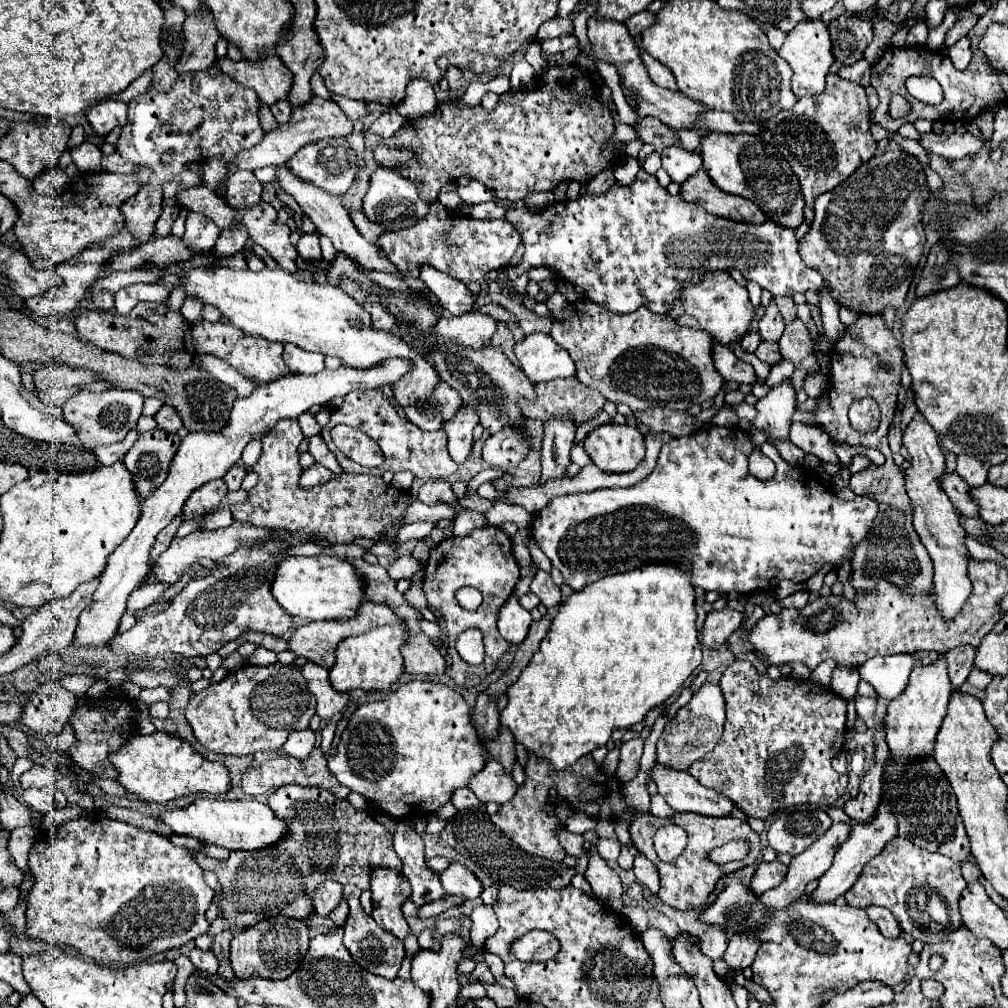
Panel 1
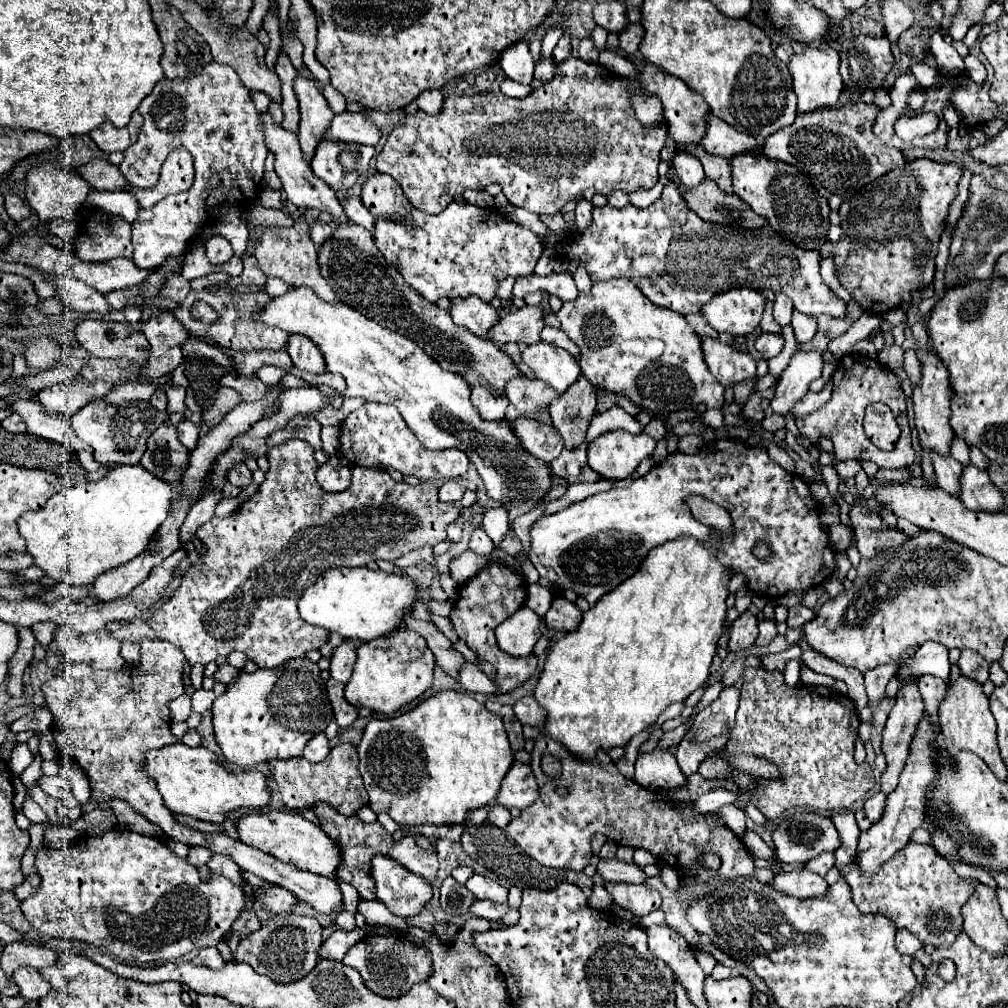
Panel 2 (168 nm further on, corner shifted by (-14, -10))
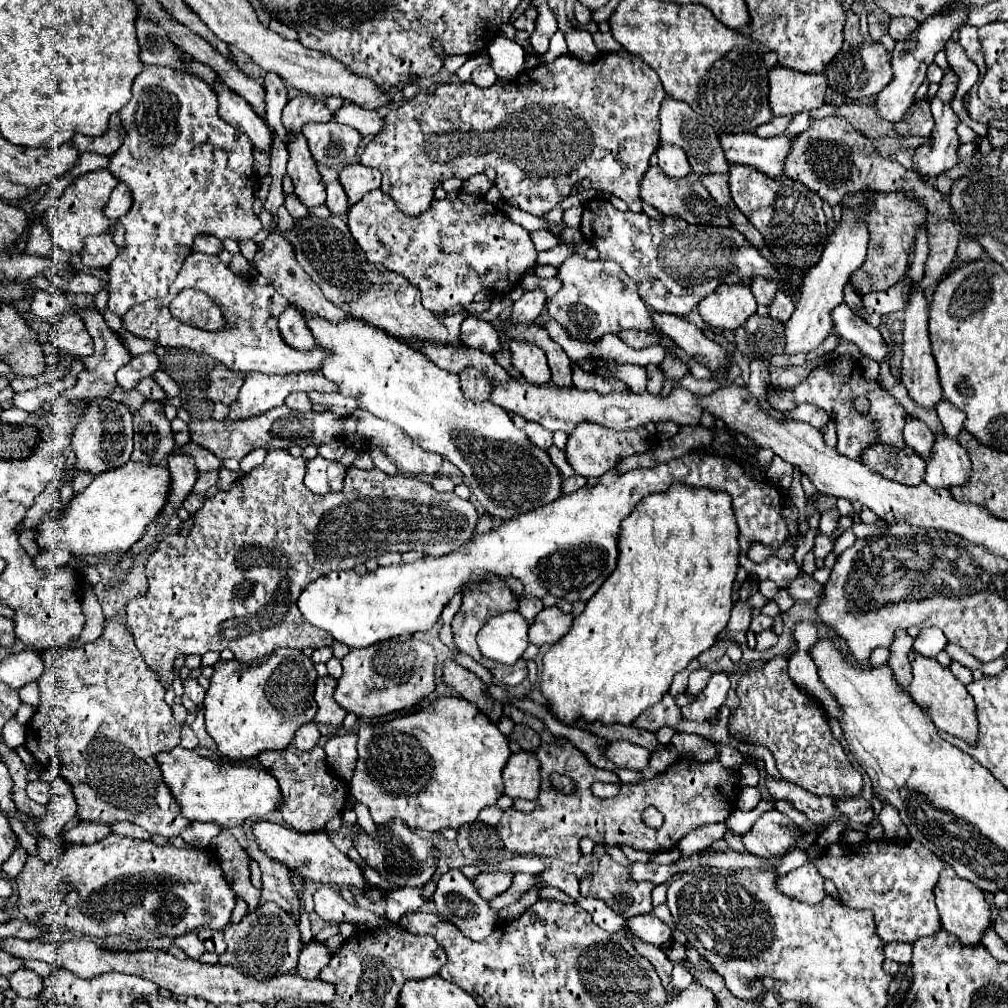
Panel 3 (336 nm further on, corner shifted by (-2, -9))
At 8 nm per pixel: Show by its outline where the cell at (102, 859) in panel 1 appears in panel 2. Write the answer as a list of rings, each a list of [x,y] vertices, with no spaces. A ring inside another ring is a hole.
[[[110,829],[102,835],[92,835],[92,837],[84,837],[80,839],[74,847],[68,849],[46,849],[40,847],[36,853],[36,869],[38,875],[42,879],[40,889],[28,897],[20,907],[22,913],[26,917],[26,921],[42,935],[42,937],[54,937],[54,939],[70,939],[70,941],[78,941],[78,943],[88,943],[112,957],[116,957],[118,961],[132,965],[132,967],[158,967],[164,965],[168,961],[174,961],[182,955],[186,955],[192,949],[204,949],[204,947],[216,947],[218,941],[230,931],[230,925],[238,919],[240,911],[244,909],[244,895],[242,889],[232,885],[226,877],[218,877],[212,875],[208,881],[202,881],[198,875],[198,869],[194,865],[190,865],[186,859],[178,857],[164,841],[156,839],[156,837],[148,837],[136,831],[128,831],[128,829]]]

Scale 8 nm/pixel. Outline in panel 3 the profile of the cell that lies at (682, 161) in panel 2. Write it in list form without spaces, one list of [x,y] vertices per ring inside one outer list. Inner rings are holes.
[[[660,144],[658,146],[658,166],[664,170],[670,178],[684,178],[690,174],[690,166],[686,160],[686,154],[680,146],[672,144]]]

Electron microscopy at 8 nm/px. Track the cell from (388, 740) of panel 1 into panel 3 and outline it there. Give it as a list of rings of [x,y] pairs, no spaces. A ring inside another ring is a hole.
[[[440,696],[428,708],[388,722],[362,724],[358,764],[350,792],[370,808],[376,824],[402,818],[412,830],[460,828],[504,794],[502,768],[510,758],[508,738],[472,702]]]

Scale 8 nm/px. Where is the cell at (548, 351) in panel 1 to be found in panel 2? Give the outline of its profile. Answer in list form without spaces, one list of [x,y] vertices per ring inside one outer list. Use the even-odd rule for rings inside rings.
[[[548,343],[528,345],[522,351],[522,361],[536,373],[538,379],[558,393],[564,393],[582,375],[576,357],[562,347]]]

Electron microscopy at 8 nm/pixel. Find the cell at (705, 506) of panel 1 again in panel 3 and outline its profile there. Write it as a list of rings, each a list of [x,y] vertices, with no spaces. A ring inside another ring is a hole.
[[[688,452],[686,456],[658,464],[656,468],[638,468],[628,472],[612,468],[596,486],[584,486],[578,492],[560,496],[550,506],[510,518],[442,558],[424,556],[410,564],[400,562],[366,574],[356,574],[354,570],[330,572],[304,588],[298,598],[298,608],[312,626],[330,632],[338,642],[350,648],[366,648],[388,638],[412,636],[414,632],[430,630],[452,596],[462,592],[468,584],[484,582],[486,574],[496,578],[518,578],[524,584],[524,596],[544,598],[546,594],[552,594],[568,602],[586,602],[616,568],[616,536],[620,522],[644,496],[662,492],[674,480],[688,486],[706,486],[728,492],[732,496],[740,528],[740,566],[758,582],[774,580],[780,588],[788,588],[794,582],[798,576],[794,560],[770,556],[764,562],[752,562],[748,558],[752,542],[778,548],[788,538],[788,528],[782,518],[784,498],[780,490],[764,482],[754,482],[752,476],[748,476],[742,466],[728,456],[714,456],[706,452],[700,452],[698,456],[698,452]]]

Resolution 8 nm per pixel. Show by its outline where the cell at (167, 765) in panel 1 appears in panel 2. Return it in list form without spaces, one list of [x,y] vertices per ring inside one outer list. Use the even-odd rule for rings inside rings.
[[[182,743],[166,745],[146,753],[146,775],[158,785],[158,791],[172,813],[190,815],[200,821],[220,823],[230,811],[250,809],[260,811],[270,795],[266,791],[266,779],[258,771],[230,771],[214,757],[206,747],[188,747]]]

